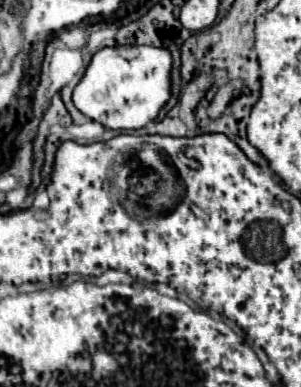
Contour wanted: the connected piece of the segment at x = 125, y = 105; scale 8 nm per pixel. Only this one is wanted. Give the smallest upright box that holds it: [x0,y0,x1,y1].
[72,47,172,131]

